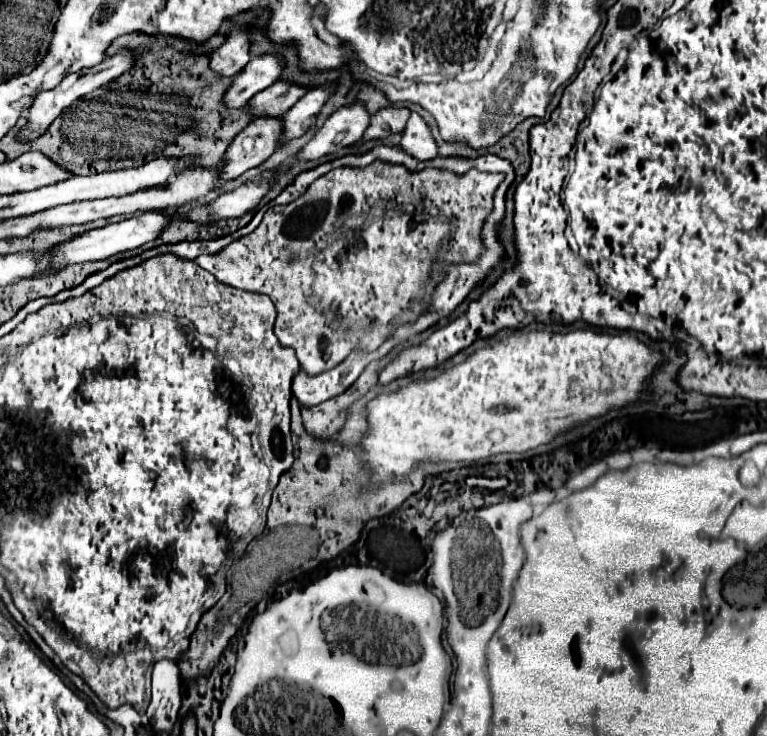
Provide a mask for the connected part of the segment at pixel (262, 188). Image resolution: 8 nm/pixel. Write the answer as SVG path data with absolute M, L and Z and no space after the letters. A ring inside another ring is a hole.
M246 182L244 186L236 188L234 192L228 192L220 196L218 200L210 202L206 208L196 208L186 214L188 220L194 222L210 222L210 220L220 220L220 218L236 218L242 216L244 212L252 210L260 198L268 192L268 182Z

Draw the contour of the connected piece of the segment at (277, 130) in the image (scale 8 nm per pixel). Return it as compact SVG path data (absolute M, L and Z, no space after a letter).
M260 116L252 120L230 144L228 154L224 156L226 166L220 174L222 180L234 180L250 168L260 166L266 158L270 158L282 138L282 118L270 120L270 116Z

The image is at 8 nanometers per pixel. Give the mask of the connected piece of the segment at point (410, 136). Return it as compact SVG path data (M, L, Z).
M412 112L410 118L408 118L400 146L418 160L428 160L428 158L434 158L438 154L438 144L432 136L430 126L416 112Z

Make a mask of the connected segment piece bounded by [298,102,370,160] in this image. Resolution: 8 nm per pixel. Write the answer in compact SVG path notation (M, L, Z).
M352 102L348 106L340 106L324 126L316 132L316 136L298 152L300 160L322 158L324 154L334 154L344 146L358 142L364 136L364 130L370 124L370 112L364 102Z

